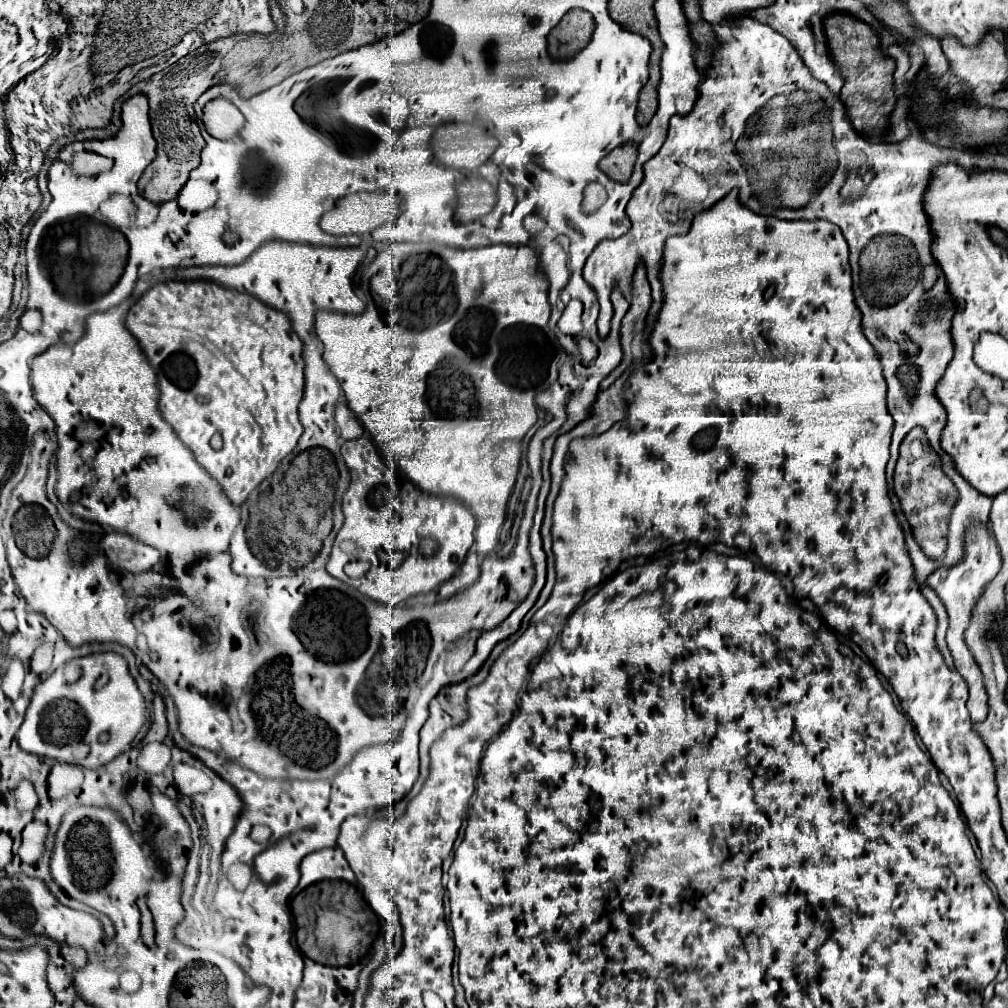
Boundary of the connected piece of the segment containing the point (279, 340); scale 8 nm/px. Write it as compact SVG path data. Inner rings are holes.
M198 279L198 281L166 281L166 283L158 283L154 285L152 289L148 289L128 311L128 317L126 317L126 327L128 331L138 339L140 343L140 349L144 351L144 355L148 357L150 361L150 367L154 369L154 373L158 373L158 387L160 387L160 399L158 399L158 407L162 411L162 417L172 425L172 429L176 431L176 435L182 439L184 445L188 445L194 455L196 455L196 461L222 485L224 493L234 501L234 505L242 505L248 495L266 479L270 477L278 463L288 455L292 453L292 449L296 447L304 427L300 425L300 419L298 419L298 405L304 397L304 361L302 361L302 341L298 339L298 335L294 333L292 329L292 321L288 319L288 315L284 311L278 311L278 309L272 309L270 305L262 303L260 299L248 295L248 293L240 293L240 291L234 291L234 289L226 289L214 281L204 281L204 279ZM220 433L222 435L222 441L224 441L224 447L220 451L214 451L210 447L210 439Z

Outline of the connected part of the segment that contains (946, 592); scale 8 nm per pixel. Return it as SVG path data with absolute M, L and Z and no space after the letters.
M972 523L968 533L966 533L966 557L964 557L964 561L956 567L942 567L942 569L938 569L938 573L932 573L932 577L928 577L928 585L944 601L948 617L950 617L950 629L948 629L948 635L946 635L946 643L948 643L948 649L954 657L956 671L966 679L966 683L970 687L970 697L968 697L966 707L970 711L972 721L984 721L984 717L988 715L988 693L986 693L986 687L984 687L984 677L980 673L980 667L976 665L972 651L968 649L968 645L964 641L964 631L970 625L974 605L978 603L980 595L984 593L988 581L992 581L998 571L1000 571L1000 551L996 547L992 531L984 529L978 523Z

